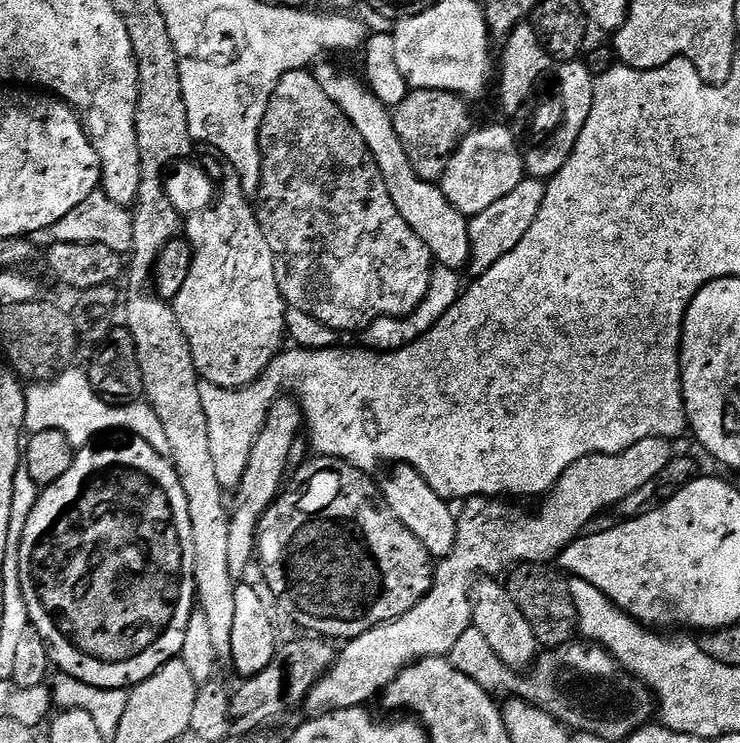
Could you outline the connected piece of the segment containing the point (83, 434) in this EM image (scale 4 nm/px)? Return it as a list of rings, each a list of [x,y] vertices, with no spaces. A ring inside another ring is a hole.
[[[76,366],[69,367],[47,382],[33,383],[25,391],[24,397],[26,398],[24,427],[29,433],[58,430],[66,434],[66,438],[70,438],[73,448],[79,450],[93,438],[104,434],[99,432],[104,432],[107,428],[116,428],[112,430],[127,430],[133,436],[141,436],[143,440],[150,442],[150,446],[154,446],[159,456],[168,456],[168,443],[166,434],[162,431],[162,422],[158,422],[158,414],[154,414],[154,410],[148,407],[147,403],[128,402],[123,406],[117,406],[109,402],[92,389],[87,371],[80,369],[79,372]]]

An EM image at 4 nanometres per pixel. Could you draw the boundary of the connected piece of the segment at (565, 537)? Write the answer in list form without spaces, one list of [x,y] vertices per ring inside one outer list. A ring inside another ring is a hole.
[[[646,438],[642,442],[634,442],[634,446],[630,446],[624,452],[615,452],[614,454],[590,454],[586,458],[578,458],[578,462],[574,462],[574,466],[570,466],[566,471],[560,475],[558,482],[553,488],[543,497],[544,505],[541,506],[537,512],[515,512],[511,508],[511,503],[505,502],[500,498],[493,498],[491,496],[471,496],[470,499],[463,501],[462,507],[464,509],[459,509],[458,515],[456,517],[456,541],[454,542],[454,550],[450,550],[448,556],[443,557],[435,565],[434,571],[432,573],[432,588],[427,592],[418,603],[410,609],[406,614],[402,614],[397,620],[387,620],[385,624],[379,624],[370,629],[369,632],[364,632],[360,636],[353,636],[351,640],[347,641],[337,651],[336,661],[332,663],[332,667],[325,672],[324,677],[316,683],[315,686],[310,690],[308,697],[306,699],[306,708],[309,708],[309,713],[319,714],[321,712],[333,712],[334,710],[344,710],[346,708],[363,708],[369,702],[367,700],[372,700],[383,693],[384,688],[390,684],[390,682],[398,678],[398,674],[404,668],[410,667],[415,664],[417,660],[423,658],[423,656],[448,656],[452,651],[454,642],[458,642],[458,638],[462,638],[462,634],[465,630],[472,627],[472,602],[470,599],[470,589],[474,581],[481,574],[487,574],[489,577],[496,578],[501,574],[499,572],[507,573],[509,570],[521,565],[521,564],[546,564],[551,565],[553,561],[559,558],[563,552],[566,550],[566,546],[573,544],[576,539],[585,531],[584,528],[592,519],[595,518],[599,512],[604,512],[607,508],[612,508],[615,504],[620,504],[623,500],[628,500],[632,495],[635,494],[639,488],[644,488],[651,485],[657,478],[658,474],[662,474],[662,469],[665,468],[666,462],[670,462],[674,455],[673,441],[663,440],[662,438]]]

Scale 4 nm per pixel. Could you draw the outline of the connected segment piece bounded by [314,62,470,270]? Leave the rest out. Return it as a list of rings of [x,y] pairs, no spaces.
[[[317,63],[314,68],[318,86],[322,86],[326,94],[330,94],[330,102],[340,107],[342,114],[346,114],[346,118],[354,126],[354,130],[361,134],[378,165],[378,170],[382,173],[386,190],[389,191],[399,214],[406,222],[410,222],[410,230],[414,230],[414,234],[418,234],[418,238],[426,242],[433,261],[439,267],[463,269],[470,254],[469,217],[463,216],[457,208],[450,206],[443,190],[433,181],[424,180],[416,173],[410,158],[406,156],[402,142],[394,132],[390,109],[368,89],[367,83],[360,78],[355,80],[344,72],[336,73],[334,65],[324,63]]]

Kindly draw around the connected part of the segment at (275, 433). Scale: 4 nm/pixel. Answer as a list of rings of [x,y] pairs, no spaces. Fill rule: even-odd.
[[[281,398],[275,400],[272,403],[272,408],[268,412],[266,422],[262,426],[262,430],[258,434],[258,438],[254,442],[254,446],[250,450],[250,462],[246,462],[246,470],[242,474],[242,482],[234,490],[234,496],[236,501],[233,499],[230,504],[230,515],[232,521],[230,522],[230,570],[232,571],[233,577],[240,578],[244,571],[248,568],[248,563],[253,563],[254,557],[258,552],[258,529],[260,526],[260,518],[264,515],[264,511],[276,501],[277,496],[282,491],[282,485],[285,483],[286,473],[289,471],[288,459],[292,456],[292,447],[296,444],[296,435],[302,432],[302,413],[300,405],[295,399]]]

